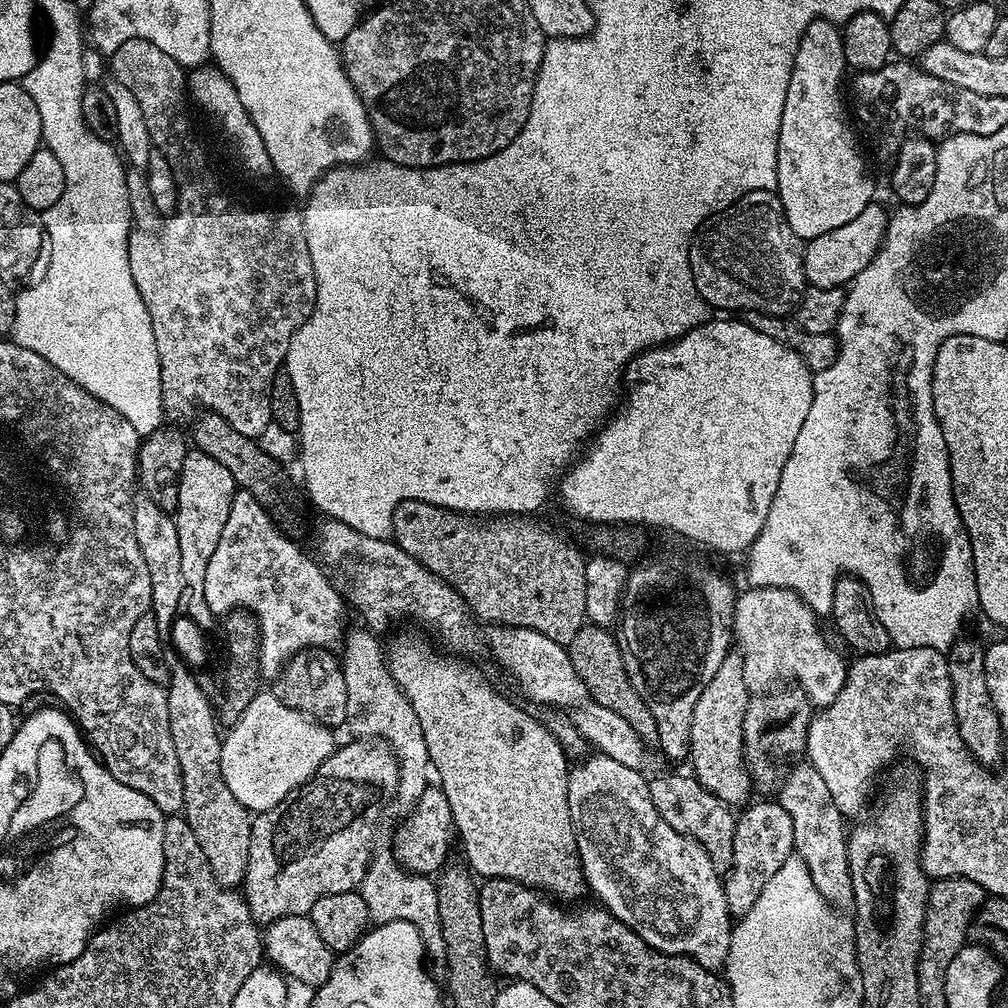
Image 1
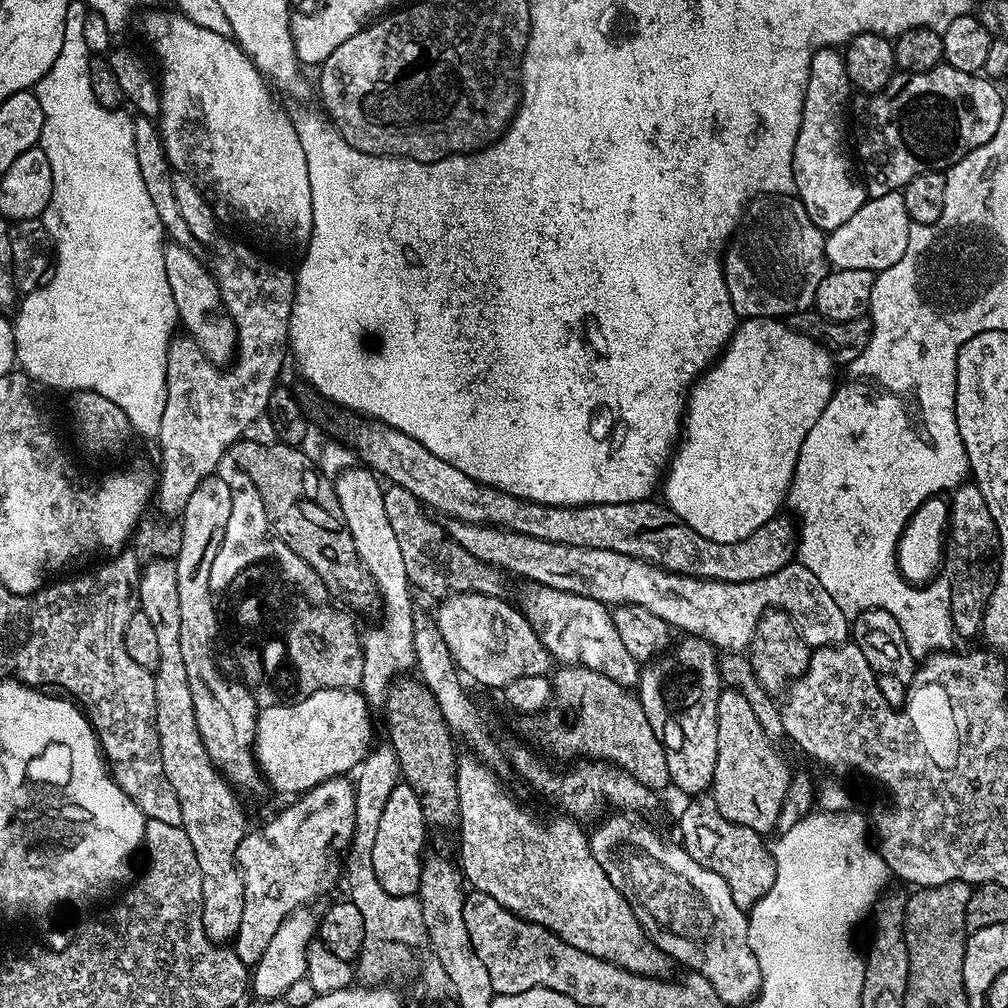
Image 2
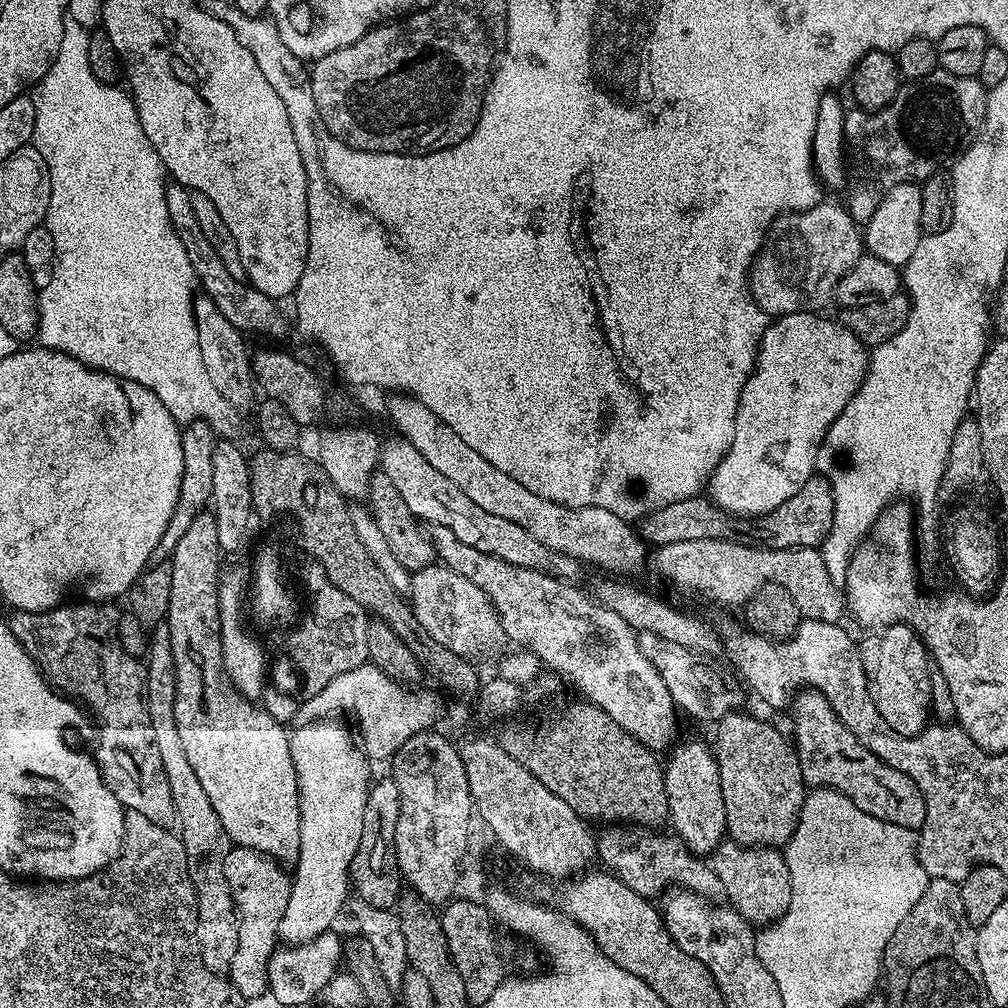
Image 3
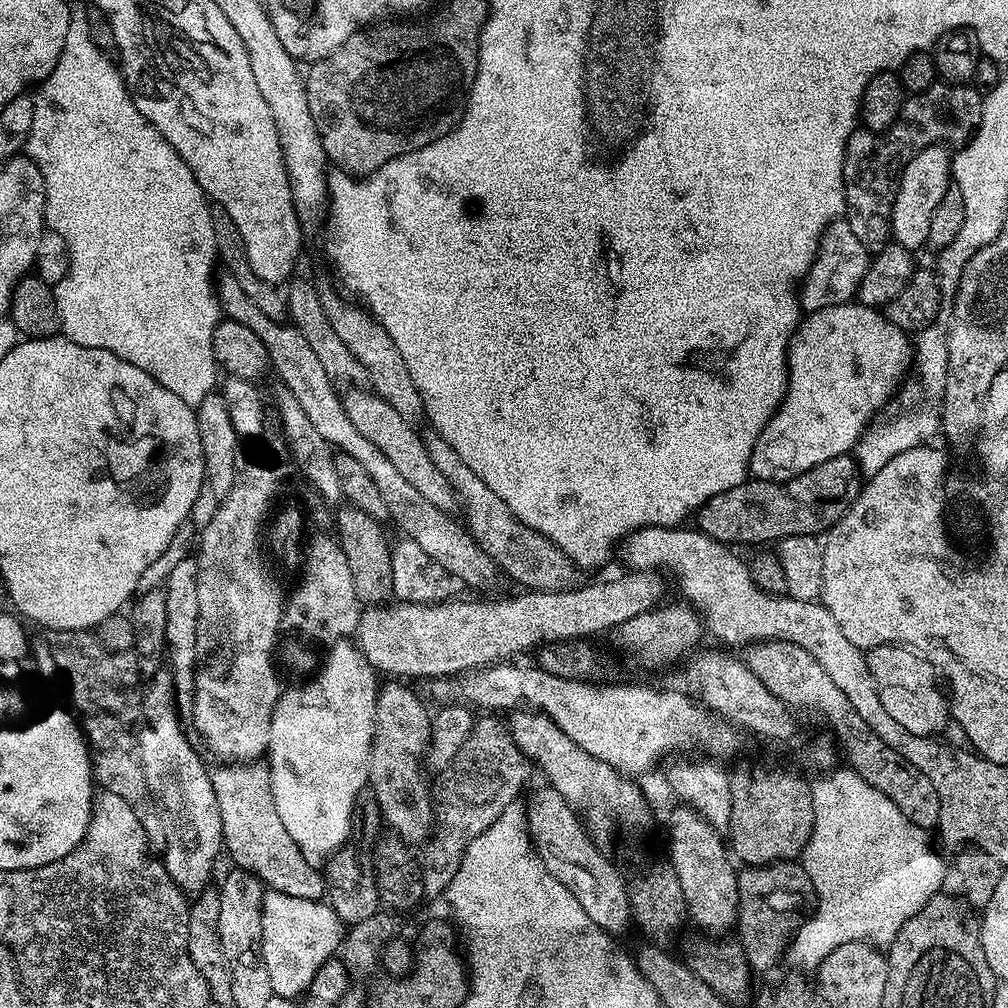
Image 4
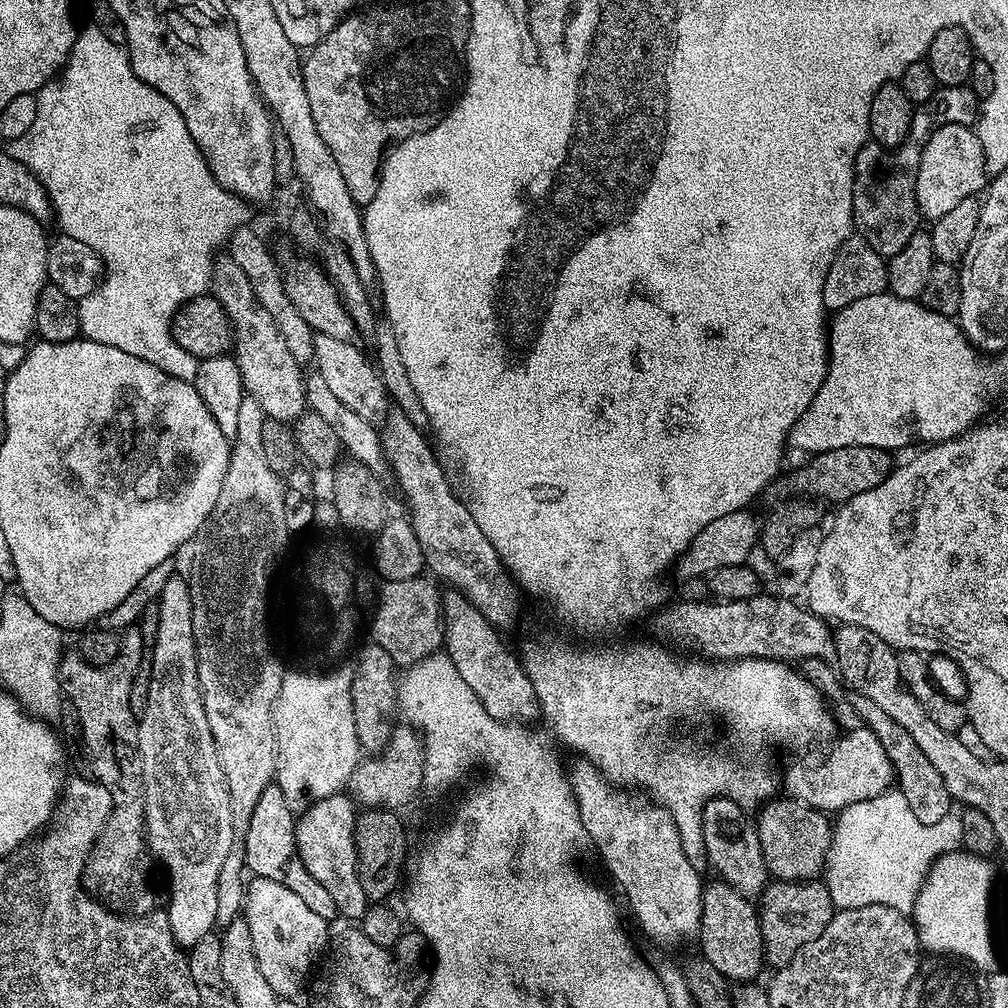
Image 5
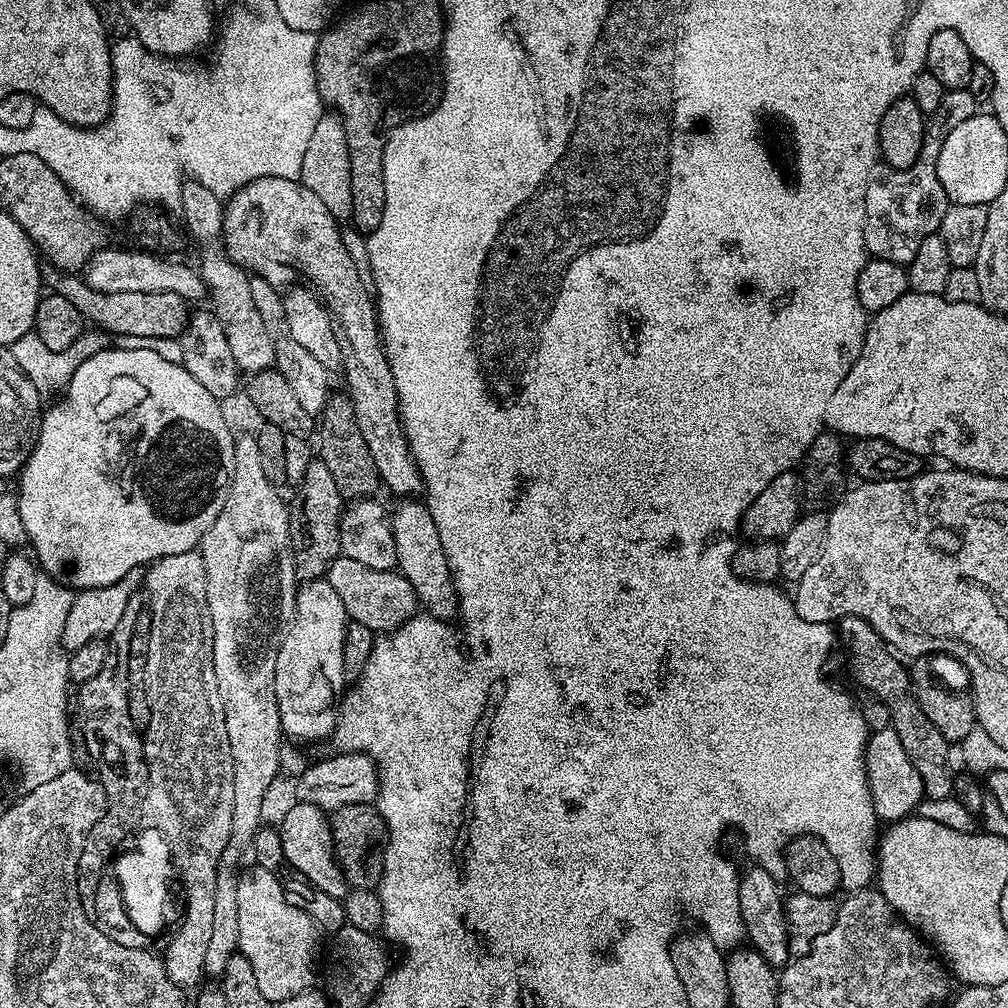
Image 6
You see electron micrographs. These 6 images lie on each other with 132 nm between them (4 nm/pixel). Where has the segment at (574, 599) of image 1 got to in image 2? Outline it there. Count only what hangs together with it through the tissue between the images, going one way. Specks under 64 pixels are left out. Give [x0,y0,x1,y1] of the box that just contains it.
[384,484,505,598]

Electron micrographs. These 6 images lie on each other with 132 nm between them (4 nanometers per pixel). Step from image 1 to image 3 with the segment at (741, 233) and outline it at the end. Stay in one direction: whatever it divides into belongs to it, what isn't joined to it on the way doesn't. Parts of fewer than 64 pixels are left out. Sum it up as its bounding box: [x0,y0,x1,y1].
[748,202,862,318]

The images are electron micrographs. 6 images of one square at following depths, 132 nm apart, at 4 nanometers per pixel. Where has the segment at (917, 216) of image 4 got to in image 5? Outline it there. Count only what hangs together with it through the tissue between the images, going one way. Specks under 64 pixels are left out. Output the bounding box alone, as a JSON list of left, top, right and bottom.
[916,124,985,222]

